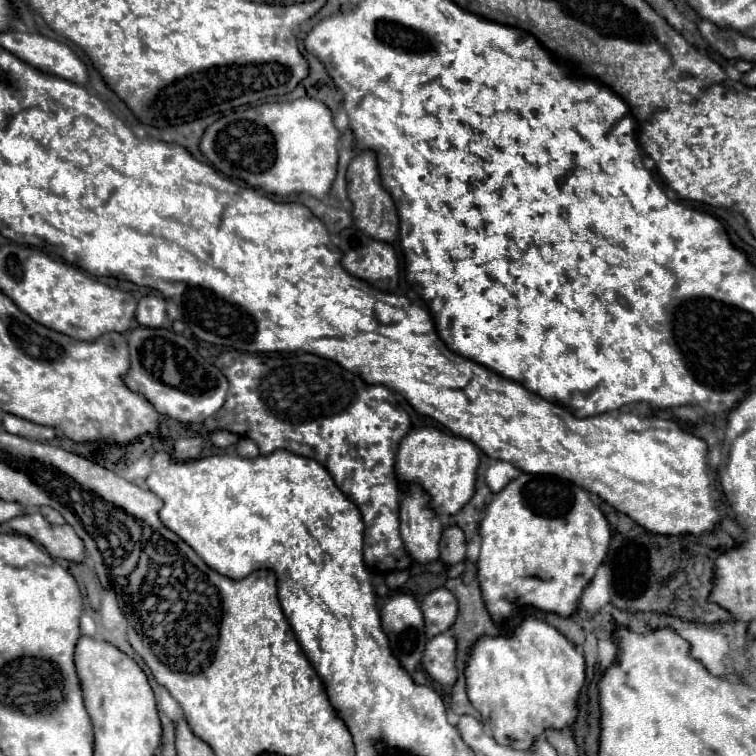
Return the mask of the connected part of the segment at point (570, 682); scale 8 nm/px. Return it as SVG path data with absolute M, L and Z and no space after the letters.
M527 617L509 637L481 637L467 659L467 695L473 707L481 713L483 723L491 727L491 735L499 745L509 745L519 751L531 751L535 741L549 729L563 731L577 721L577 699L585 683L585 659L555 627Z

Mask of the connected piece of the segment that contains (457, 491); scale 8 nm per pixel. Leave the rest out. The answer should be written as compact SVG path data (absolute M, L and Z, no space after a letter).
M423 427L407 433L399 443L395 457L395 473L399 489L421 485L437 515L455 515L475 493L475 471L479 465L477 447L461 437L447 435L435 427Z

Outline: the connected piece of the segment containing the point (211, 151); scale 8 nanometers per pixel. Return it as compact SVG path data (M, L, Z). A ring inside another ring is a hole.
M303 97L295 101L275 101L275 103L263 103L257 107L249 107L245 111L231 113L227 117L217 119L213 125L205 129L203 141L201 141L201 153L211 161L215 169L219 169L223 175L235 179L243 179L247 185L261 189L271 195L289 195L289 193L309 193L317 199L323 199L331 183L337 177L337 143L341 133L333 125L333 113L331 109L317 99Z

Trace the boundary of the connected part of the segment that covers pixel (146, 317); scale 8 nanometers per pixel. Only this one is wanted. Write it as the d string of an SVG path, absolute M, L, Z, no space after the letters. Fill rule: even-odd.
M147 295L139 301L137 315L135 315L139 325L143 325L143 327L161 327L165 317L167 317L167 311L165 311L165 299L163 297Z

